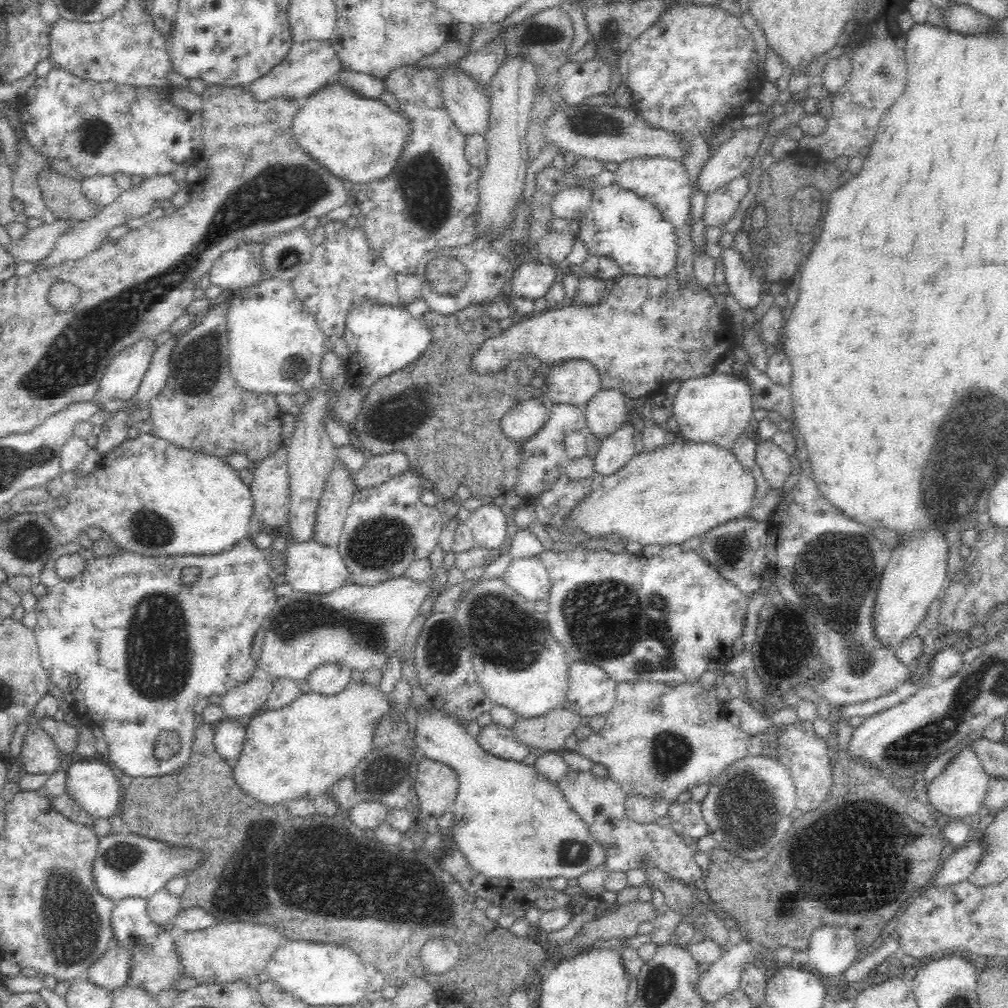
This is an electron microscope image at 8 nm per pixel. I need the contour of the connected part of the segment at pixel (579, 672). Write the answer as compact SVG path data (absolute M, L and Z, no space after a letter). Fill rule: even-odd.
M582 660L570 661L568 689L565 697L570 710L580 713L585 720L597 714L606 716L612 710L617 698L618 683L609 678L608 674L600 666Z

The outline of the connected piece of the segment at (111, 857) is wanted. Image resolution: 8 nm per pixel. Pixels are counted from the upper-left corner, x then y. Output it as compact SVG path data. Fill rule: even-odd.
M127 831L103 836L99 842L94 870L100 892L112 900L128 897L147 899L165 888L172 878L185 878L196 874L207 864L211 852L199 846L168 844Z

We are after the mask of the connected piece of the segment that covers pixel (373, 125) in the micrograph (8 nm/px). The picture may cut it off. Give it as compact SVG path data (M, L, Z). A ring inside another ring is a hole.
M338 82L323 86L297 112L293 124L298 144L326 164L340 179L352 183L385 180L397 168L412 134L412 121L397 105L361 97Z

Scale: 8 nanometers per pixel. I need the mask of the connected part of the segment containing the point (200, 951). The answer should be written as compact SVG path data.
M214 922L206 928L174 934L173 952L176 953L176 963L180 963L181 973L198 984L248 981L265 971L268 959L278 949L278 940L278 932L272 932L272 928L260 928L259 924Z

